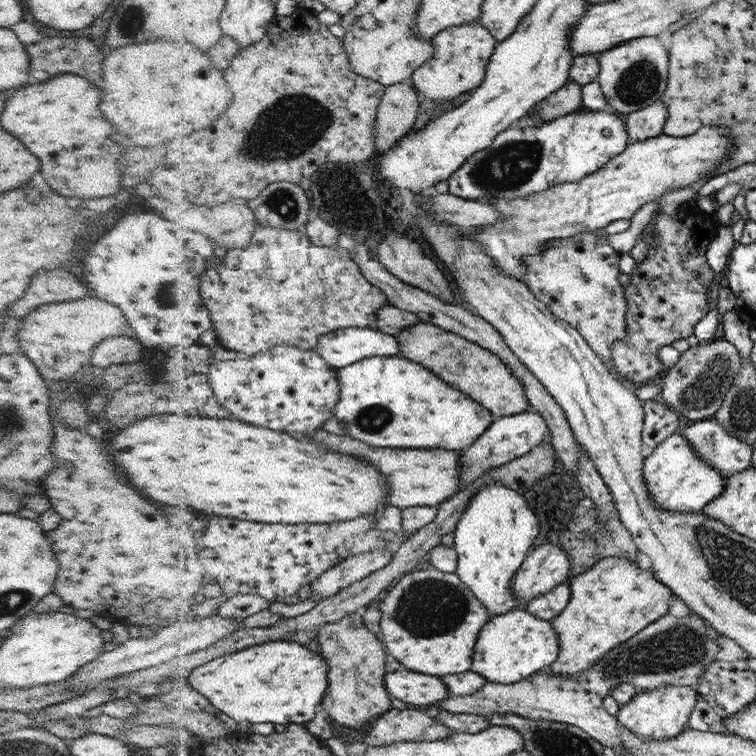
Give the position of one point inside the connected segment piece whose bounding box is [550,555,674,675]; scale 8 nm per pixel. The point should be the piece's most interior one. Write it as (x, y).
(616, 599)

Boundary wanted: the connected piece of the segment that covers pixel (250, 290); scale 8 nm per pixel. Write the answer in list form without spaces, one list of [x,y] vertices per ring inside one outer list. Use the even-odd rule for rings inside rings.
[[[258,223],[258,231],[252,239],[252,243],[248,247],[236,247],[228,251],[225,257],[219,258],[214,256],[211,259],[208,271],[204,273],[203,284],[201,285],[203,297],[207,300],[208,308],[211,309],[211,318],[214,320],[214,330],[212,338],[223,345],[228,350],[235,350],[242,356],[256,356],[260,352],[272,349],[278,345],[296,345],[304,349],[316,349],[322,336],[347,329],[350,327],[378,327],[379,313],[386,304],[391,304],[390,297],[376,284],[372,284],[363,274],[360,264],[355,261],[350,251],[342,246],[330,247],[320,246],[312,240],[311,236],[305,233],[304,230],[290,230],[266,223]]]

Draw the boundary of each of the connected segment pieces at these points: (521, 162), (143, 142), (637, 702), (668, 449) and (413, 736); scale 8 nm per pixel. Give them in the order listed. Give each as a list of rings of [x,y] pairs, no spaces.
[[[580,110],[577,113],[566,114],[553,118],[539,126],[520,128],[511,126],[500,132],[492,144],[476,154],[472,154],[459,171],[448,180],[448,192],[468,200],[488,202],[488,197],[504,197],[504,200],[522,198],[526,195],[546,190],[546,187],[556,183],[579,182],[586,176],[599,171],[626,149],[630,142],[627,127],[622,118],[611,110],[589,111]]]
[[[142,42],[134,46],[124,46],[112,50],[103,60],[104,94],[100,102],[100,110],[106,120],[130,142],[136,146],[156,146],[158,142],[166,142],[178,136],[190,134],[212,126],[220,116],[231,108],[236,94],[225,80],[225,72],[215,68],[214,60],[206,51],[198,50],[189,43]]]
[[[662,684],[656,690],[638,692],[628,704],[619,708],[616,718],[626,730],[630,730],[636,736],[646,736],[650,740],[666,740],[683,732],[698,700],[698,692],[692,690],[690,686]]]
[[[679,431],[664,439],[651,450],[644,462],[644,477],[648,484],[648,495],[660,507],[668,511],[698,513],[724,492],[726,478],[722,477],[708,461],[692,449],[687,436]]]
[[[392,709],[370,725],[366,746],[386,746],[396,742],[435,741],[454,735],[454,731],[428,716],[423,709]]]

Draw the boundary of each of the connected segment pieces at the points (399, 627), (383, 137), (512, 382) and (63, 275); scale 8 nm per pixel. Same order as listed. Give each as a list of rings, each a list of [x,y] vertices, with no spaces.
[[[431,566],[423,571],[414,570],[401,578],[393,590],[387,594],[380,607],[384,612],[381,622],[382,638],[389,654],[411,671],[428,673],[441,678],[463,673],[472,668],[475,644],[478,642],[480,631],[491,618],[488,608],[484,608],[484,604],[472,595],[471,590],[462,580],[459,580],[458,574],[440,572],[439,569]]]
[[[414,81],[388,87],[376,119],[376,144],[380,153],[390,151],[414,128],[422,111],[420,90]]]
[[[424,321],[398,334],[398,339],[402,345],[400,355],[412,361],[420,361],[433,373],[438,372],[438,376],[444,376],[448,384],[456,384],[456,388],[468,392],[468,396],[476,396],[480,404],[488,404],[488,408],[496,412],[496,419],[522,414],[530,407],[526,388],[519,376],[496,353],[492,354],[482,345]]]
[[[62,268],[38,270],[32,276],[32,282],[26,288],[24,296],[6,310],[4,317],[7,320],[11,317],[22,319],[42,304],[70,301],[90,295],[87,286],[83,286],[70,272]]]

